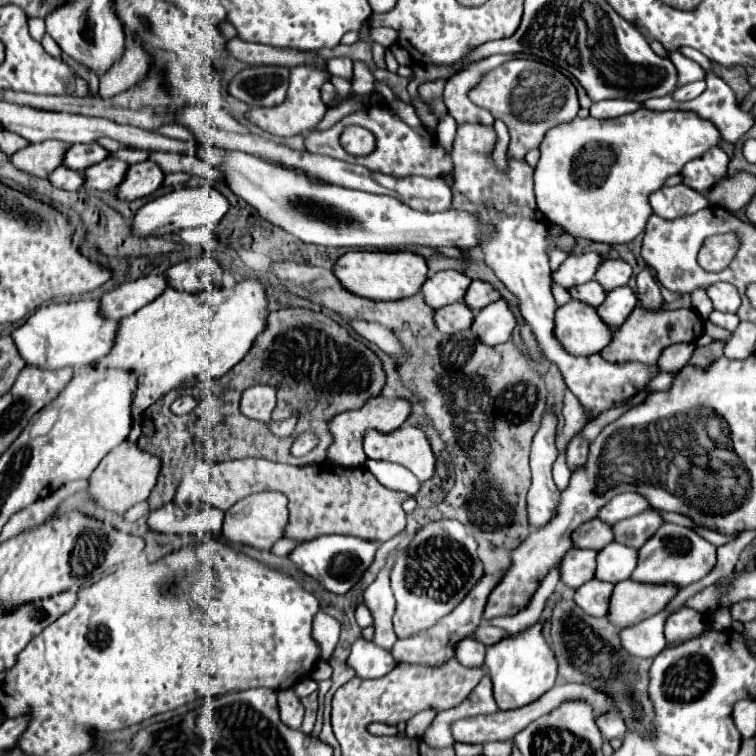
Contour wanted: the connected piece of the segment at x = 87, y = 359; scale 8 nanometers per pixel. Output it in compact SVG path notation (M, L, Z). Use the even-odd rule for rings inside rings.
M75 299L67 303L49 303L39 307L25 325L13 331L13 341L27 365L41 369L83 367L103 359L115 341L119 321L99 315L101 299Z

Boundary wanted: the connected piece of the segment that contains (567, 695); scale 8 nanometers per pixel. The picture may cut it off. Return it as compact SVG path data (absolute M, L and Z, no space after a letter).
M569 683L569 685L555 685L551 691L547 691L543 697L539 697L535 703L529 703L525 707L513 709L513 711L497 711L493 715L477 715L477 717L469 717L469 719L459 719L453 723L451 731L457 743L489 743L489 741L511 741L519 731L523 731L529 723L533 723L535 719L539 719L541 715L553 711L559 703L569 701L569 699L583 699L587 703L593 705L595 713L605 713L613 709L613 701L609 695L605 695L603 691L593 689L591 685L579 685L579 683Z

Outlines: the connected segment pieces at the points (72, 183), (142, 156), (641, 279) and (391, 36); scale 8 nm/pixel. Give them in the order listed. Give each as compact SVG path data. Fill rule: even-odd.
M59 167L49 175L49 181L55 187L67 189L67 191L77 191L83 187L83 173L81 171L73 171L69 167Z
M127 149L127 151L115 153L115 157L127 161L127 163L131 161L131 165L133 165L133 163L139 163L139 161L149 159L149 153L153 153L153 151L149 151L149 149Z
M643 269L637 275L637 295L639 295L641 305L645 305L647 311L663 309L663 297L659 293L659 285L657 285L657 281L651 277L651 273L647 269Z
M370 28L370 38L382 45L384 48L390 48L397 42L398 34L391 28ZM394 42L394 43L393 43Z

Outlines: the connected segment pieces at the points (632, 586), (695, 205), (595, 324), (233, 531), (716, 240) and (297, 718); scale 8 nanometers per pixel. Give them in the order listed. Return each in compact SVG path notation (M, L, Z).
M625 579L615 585L609 607L609 619L621 627L639 623L663 611L677 593L679 587L675 587L675 583L655 585Z
M687 185L663 187L651 195L653 213L663 219L677 219L683 215L691 215L709 207L709 199L703 197L699 191L689 189Z
M573 299L557 309L555 335L571 355L593 355L611 343L613 329L603 323L595 307Z
M265 491L255 493L247 499L237 501L227 513L223 523L223 535L233 543L247 543L257 549L271 549L285 533L289 521L289 509L287 509L287 497L279 491Z
M733 233L707 239L699 251L699 265L705 271L719 271L731 263L731 259L737 253L737 247L739 241Z
M285 689L285 691L279 691L277 695L277 701L279 701L279 713L281 713L281 721L287 725L287 727L293 727L293 729L299 729L301 723L303 723L303 705L299 703L297 695L293 689Z

